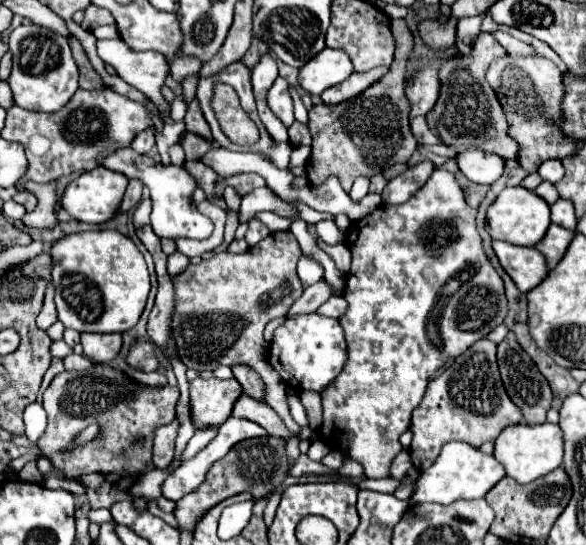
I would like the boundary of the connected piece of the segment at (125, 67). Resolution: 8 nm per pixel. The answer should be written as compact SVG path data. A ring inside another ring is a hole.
M103 39L103 41L97 41L97 55L107 65L115 67L117 75L123 81L137 87L161 111L169 113L169 103L159 91L169 73L169 65L161 53L131 51L123 39Z

